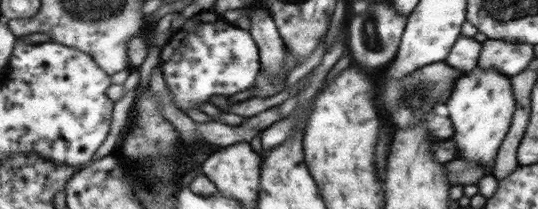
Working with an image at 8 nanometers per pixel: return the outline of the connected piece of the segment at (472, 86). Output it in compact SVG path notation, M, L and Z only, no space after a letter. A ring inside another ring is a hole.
M475 67L456 81L454 88L445 101L452 122L452 137L457 158L477 165L485 173L492 174L497 149L509 129L516 101L511 93L509 75L495 70L483 70Z

